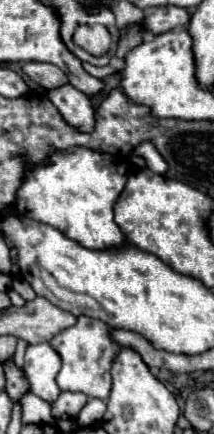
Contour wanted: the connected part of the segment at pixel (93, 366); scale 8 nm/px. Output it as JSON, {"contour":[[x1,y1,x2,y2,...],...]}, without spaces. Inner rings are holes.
{"contour":[[78,317,78,323,56,335,50,343,62,357,62,369,58,373,58,387,62,391,80,391,88,397,98,397,102,401,108,399,112,379,110,379,110,367,118,353,112,337,110,327,98,319,90,317]]}

